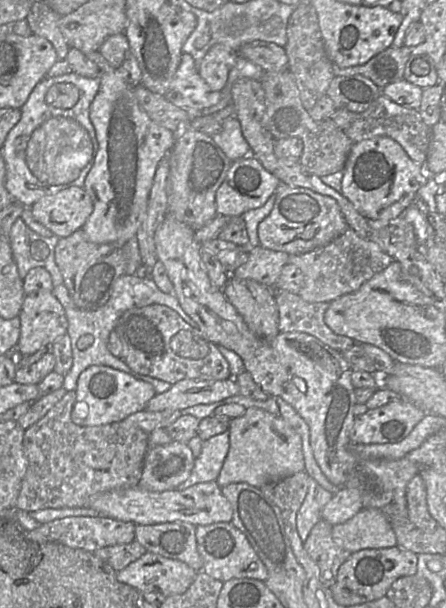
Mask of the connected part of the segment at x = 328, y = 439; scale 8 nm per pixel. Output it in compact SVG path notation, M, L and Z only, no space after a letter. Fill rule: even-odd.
M167 212L162 224L154 236L156 254L161 261L169 279L174 286L174 295L183 310L196 322L203 338L216 346L223 346L237 353L243 361L244 368L250 372L253 380L269 396L279 396L290 404L306 421L310 432L310 445L314 458L327 479L338 488L356 488L362 498L363 508L377 508L388 518L391 525L404 525L408 522L406 489L409 481L420 471L419 466L406 457L391 459L363 459L349 449L349 431L353 424L355 387L351 381L352 370L337 351L318 338L303 332L280 332L271 342L256 337L248 328L242 316L225 296L223 289L215 287L201 262L201 243L195 239L195 231L187 224L177 220Z

